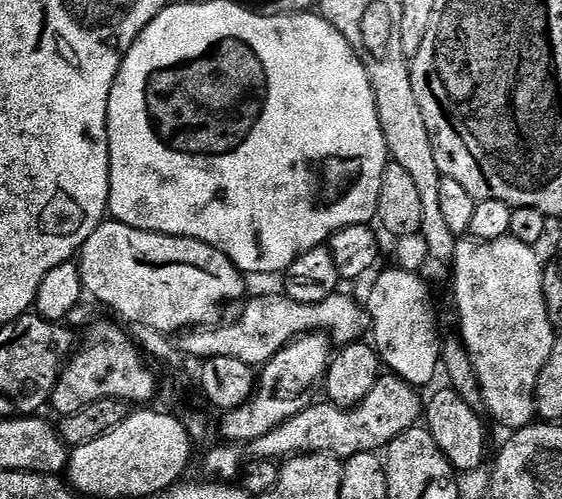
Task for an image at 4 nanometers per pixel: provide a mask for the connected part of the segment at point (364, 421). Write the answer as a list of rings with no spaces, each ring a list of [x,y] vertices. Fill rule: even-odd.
[[[383,373],[358,406],[343,408],[326,400],[311,404],[284,424],[272,428],[268,436],[249,443],[249,457],[289,460],[300,454],[335,454],[345,460],[357,454],[373,454],[389,446],[396,436],[419,425],[424,414],[424,398],[418,394],[421,393],[402,378]]]

